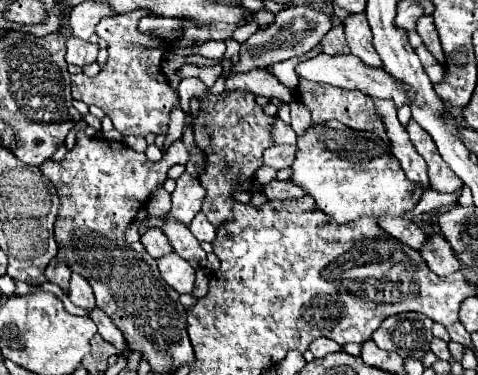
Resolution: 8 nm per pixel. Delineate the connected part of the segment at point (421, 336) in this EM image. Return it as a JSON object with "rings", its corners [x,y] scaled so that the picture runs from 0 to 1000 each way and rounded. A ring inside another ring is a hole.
{"rings":[[[847,832],[801,853],[797,875],[785,880],[780,912],[797,933],[831,939],[843,955],[881,955],[897,939],[906,907],[906,853],[872,832]]]}

